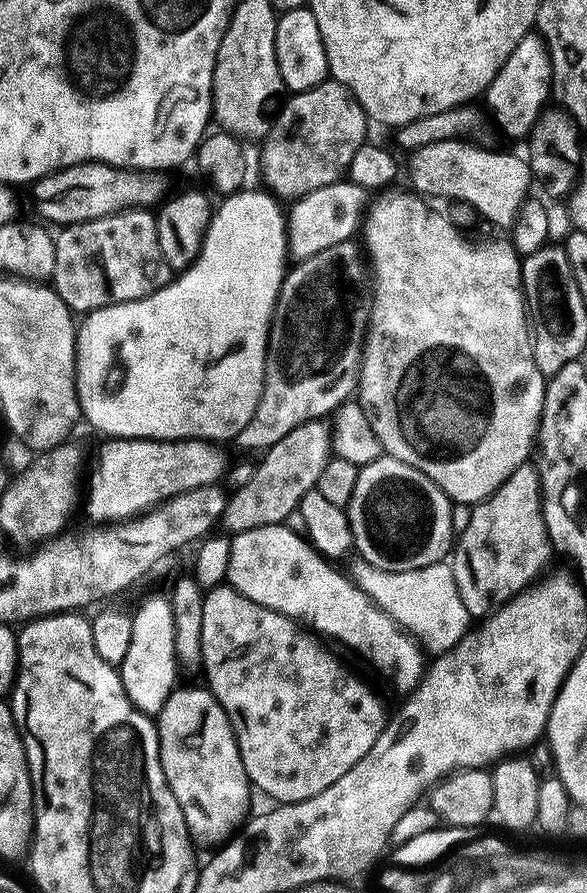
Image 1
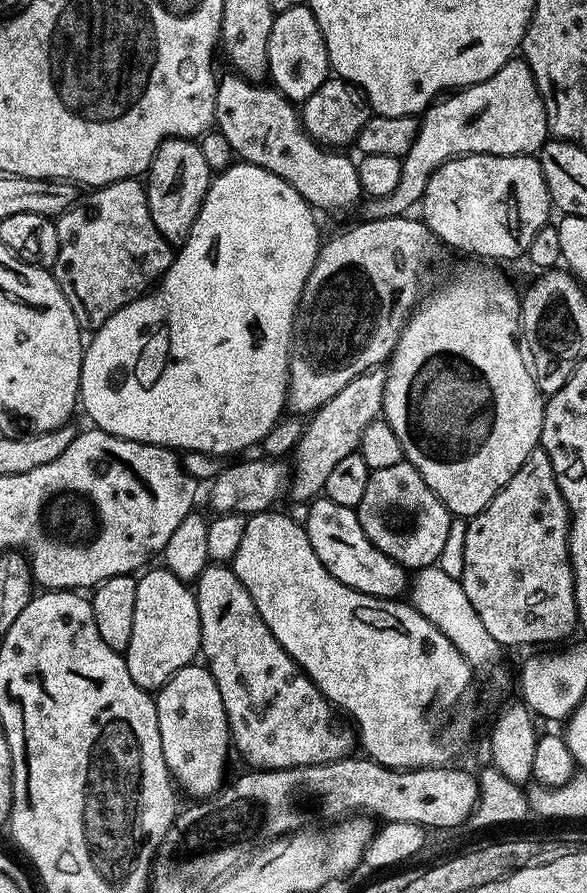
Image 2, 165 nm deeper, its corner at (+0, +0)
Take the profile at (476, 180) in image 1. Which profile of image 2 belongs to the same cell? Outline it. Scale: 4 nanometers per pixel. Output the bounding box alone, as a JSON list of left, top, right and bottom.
[422,152,550,262]

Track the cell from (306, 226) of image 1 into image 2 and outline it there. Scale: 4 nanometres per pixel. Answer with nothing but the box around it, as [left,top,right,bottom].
[363,58,550,219]

